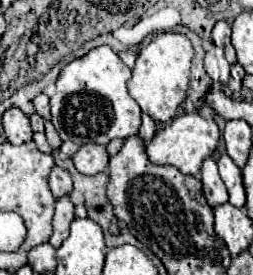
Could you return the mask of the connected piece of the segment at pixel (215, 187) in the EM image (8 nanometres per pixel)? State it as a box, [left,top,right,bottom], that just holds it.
[201,156,227,208]

